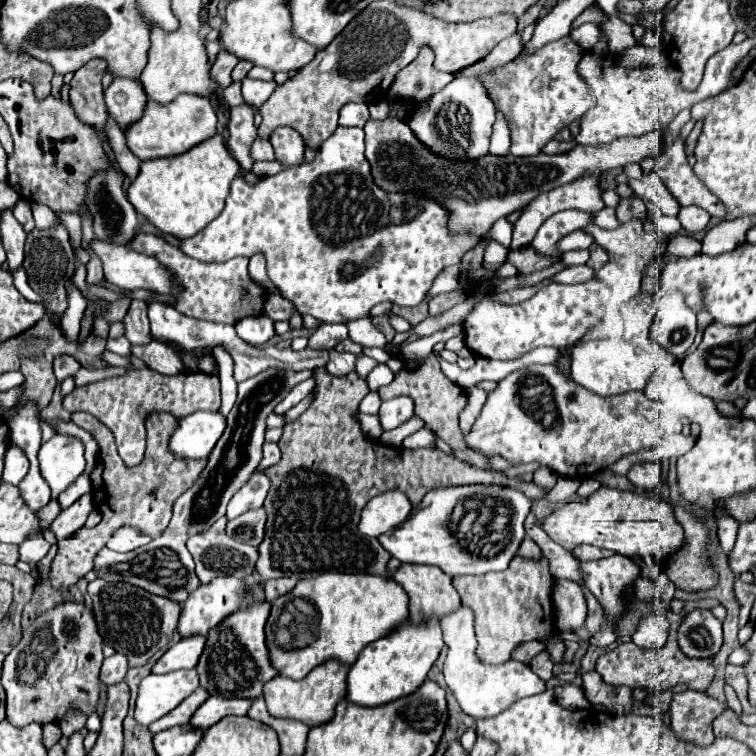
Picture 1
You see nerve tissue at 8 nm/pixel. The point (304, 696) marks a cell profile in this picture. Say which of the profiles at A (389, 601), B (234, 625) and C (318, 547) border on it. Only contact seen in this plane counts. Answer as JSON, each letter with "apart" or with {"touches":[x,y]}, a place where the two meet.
{"A":{"touches":[313,668]},"B":{"touches":[265,682]},"C":"apart"}

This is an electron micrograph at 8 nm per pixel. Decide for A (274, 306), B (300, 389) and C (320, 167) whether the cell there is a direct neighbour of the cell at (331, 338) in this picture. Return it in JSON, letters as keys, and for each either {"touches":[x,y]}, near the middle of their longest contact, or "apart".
{"A":"apart","B":"apart","C":{"touches":[334,322]}}

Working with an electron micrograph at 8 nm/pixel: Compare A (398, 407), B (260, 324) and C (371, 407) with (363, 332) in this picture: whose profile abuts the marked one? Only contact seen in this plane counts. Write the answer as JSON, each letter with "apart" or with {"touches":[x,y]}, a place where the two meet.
{"A":"apart","B":"apart","C":"apart"}

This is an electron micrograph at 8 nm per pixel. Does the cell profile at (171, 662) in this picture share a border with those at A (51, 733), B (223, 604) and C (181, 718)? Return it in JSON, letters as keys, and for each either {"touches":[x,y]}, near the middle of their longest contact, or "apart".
{"A":"apart","B":{"touches":[193,635]},"C":"apart"}

